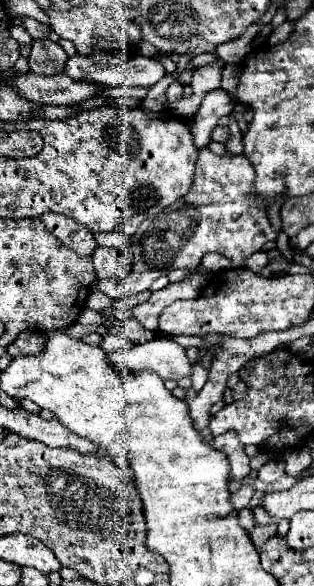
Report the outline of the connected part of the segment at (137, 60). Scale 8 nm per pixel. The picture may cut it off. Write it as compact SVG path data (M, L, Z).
M108 52L108 54L92 54L92 56L74 56L66 62L66 76L70 76L76 82L90 82L98 86L144 86L150 88L156 82L160 82L166 76L166 68L142 54L128 56L122 52Z

